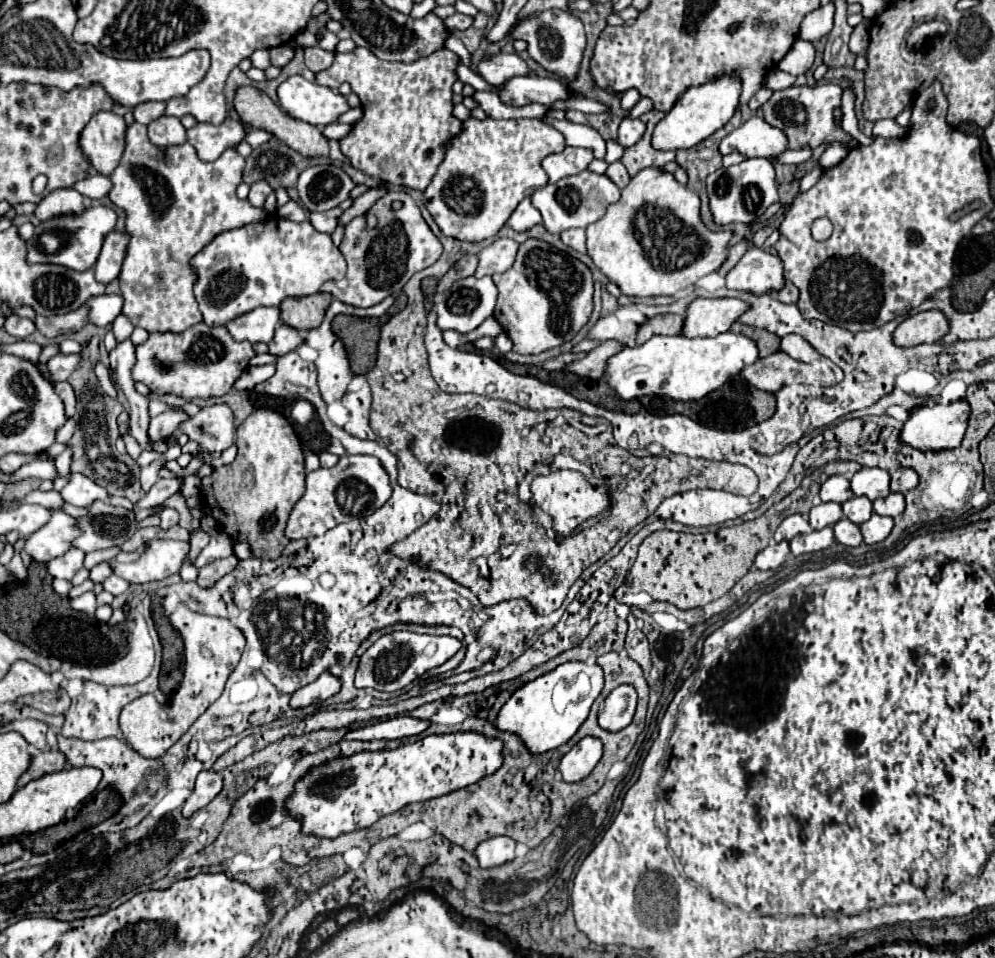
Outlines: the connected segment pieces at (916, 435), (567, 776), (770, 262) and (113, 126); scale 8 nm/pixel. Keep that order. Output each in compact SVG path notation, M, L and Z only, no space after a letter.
M965 400L953 402L953 404L929 404L915 408L911 412L911 418L905 422L901 430L901 442L915 446L917 450L945 450L945 448L957 448L965 436L967 420L969 420L969 404Z
M587 736L579 740L563 758L559 764L561 776L565 782L579 782L591 774L595 764L603 756L603 744L595 736Z
M751 246L733 270L725 276L727 288L751 292L755 296L781 290L785 284L783 262L777 254Z
M97 112L83 128L79 148L83 158L103 176L119 164L123 154L123 130L127 128L123 116L113 112Z

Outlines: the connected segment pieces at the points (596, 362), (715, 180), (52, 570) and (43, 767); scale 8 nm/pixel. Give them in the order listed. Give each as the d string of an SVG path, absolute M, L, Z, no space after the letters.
M601 342L597 348L587 352L585 358L565 364L565 370L571 374L577 374L577 376L599 380L603 376L603 362L607 362L607 358L611 354L617 354L621 348L623 346L619 346L619 342Z
M749 158L737 166L721 168L707 176L707 194L713 222L717 226L727 226L733 222L749 224L757 220L773 202L779 202L773 164L765 158Z
M71 548L67 554L63 554L63 556L55 558L55 560L51 560L51 562L47 564L49 574L51 574L53 578L71 580L71 578L75 576L75 572L83 566L83 558L85 558L85 552Z
M45 750L37 756L31 758L31 764L29 768L21 774L17 786L23 788L27 782L35 780L35 778L41 778L43 774L49 774L49 772L59 772L65 768L65 758L61 752L53 752L53 750Z

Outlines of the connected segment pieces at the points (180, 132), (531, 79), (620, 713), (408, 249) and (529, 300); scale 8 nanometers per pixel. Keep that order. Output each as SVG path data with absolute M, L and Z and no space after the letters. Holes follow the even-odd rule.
M161 116L149 124L149 140L159 146L175 146L185 142L185 128L175 116Z
M515 76L497 88L497 94L507 106L525 106L531 102L553 104L555 100L567 100L569 90L555 78L539 76Z
M617 686L607 698L605 706L599 714L599 726L611 732L617 732L625 728L635 714L635 704L637 704L637 692L633 686Z
M387 192L373 204L373 210L379 220L377 228L365 230L365 218L357 216L345 226L343 240L339 244L339 250L347 260L345 280L349 286L343 286L341 280L331 280L319 288L319 292L329 292L335 300L357 308L369 308L387 296L395 296L415 272L435 264L443 252L439 238L431 232L419 206L407 192ZM395 200L403 202L403 208L397 212L391 210L391 202Z
M527 238L519 246L515 264L503 274L493 274L493 282L499 288L499 298L493 316L501 324L503 332L513 340L513 350L519 354L539 354L569 342L587 324L593 310L591 270L579 260L577 260L577 268L575 268L575 260L571 258L559 260L557 256L553 256L553 248L549 244L535 238Z

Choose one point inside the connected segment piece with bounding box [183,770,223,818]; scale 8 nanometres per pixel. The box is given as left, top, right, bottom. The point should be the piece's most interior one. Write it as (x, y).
(209, 783)

